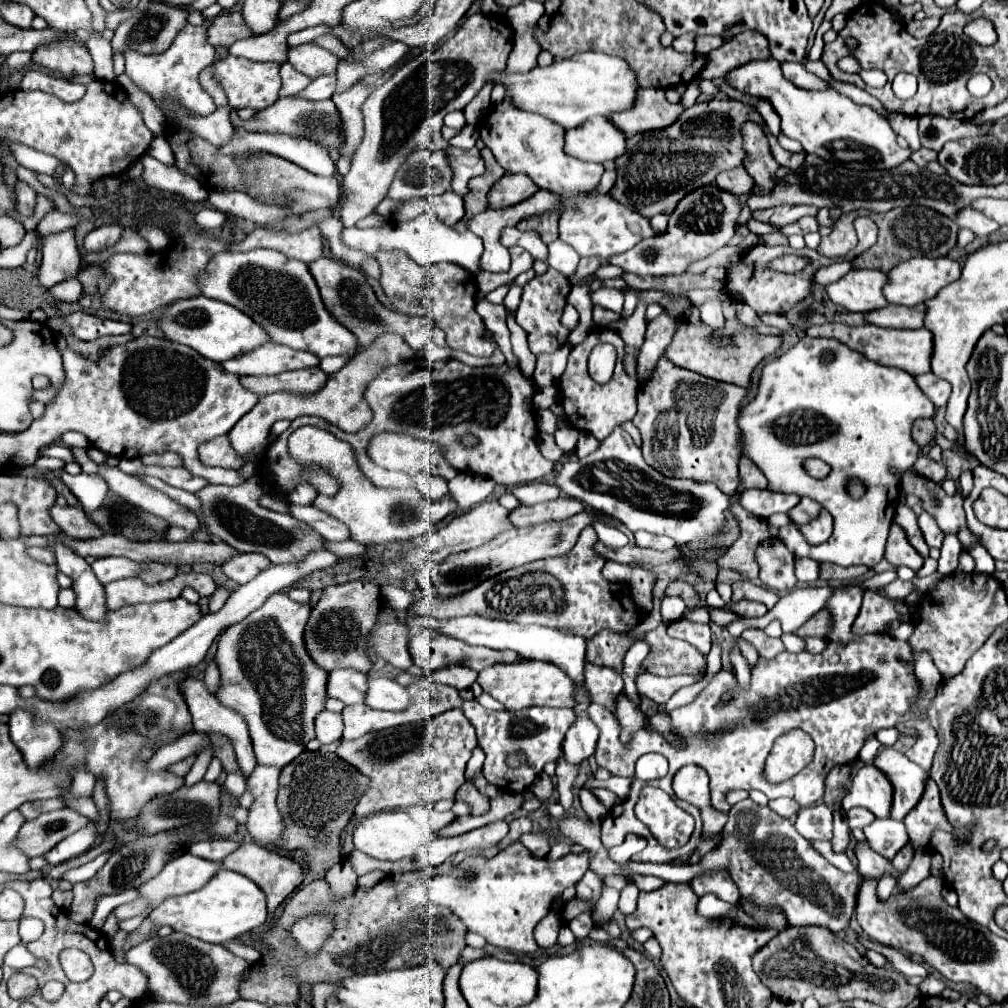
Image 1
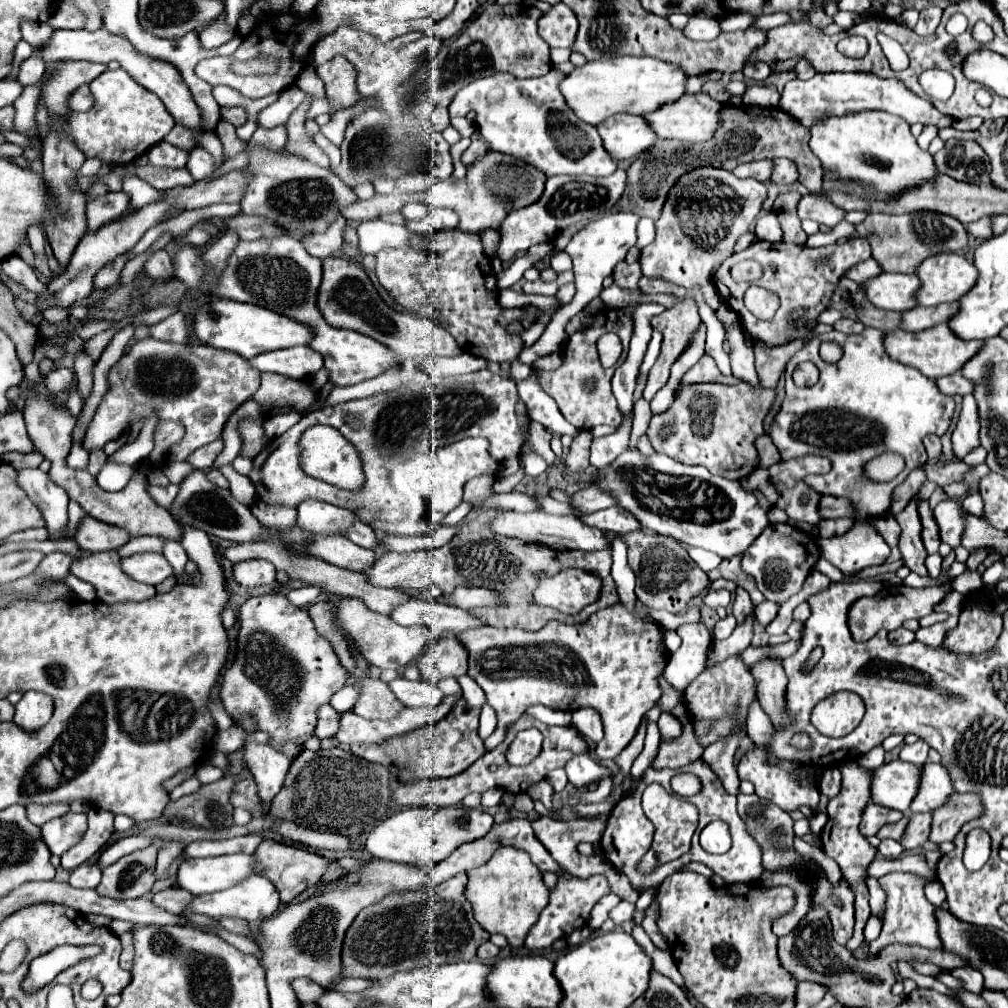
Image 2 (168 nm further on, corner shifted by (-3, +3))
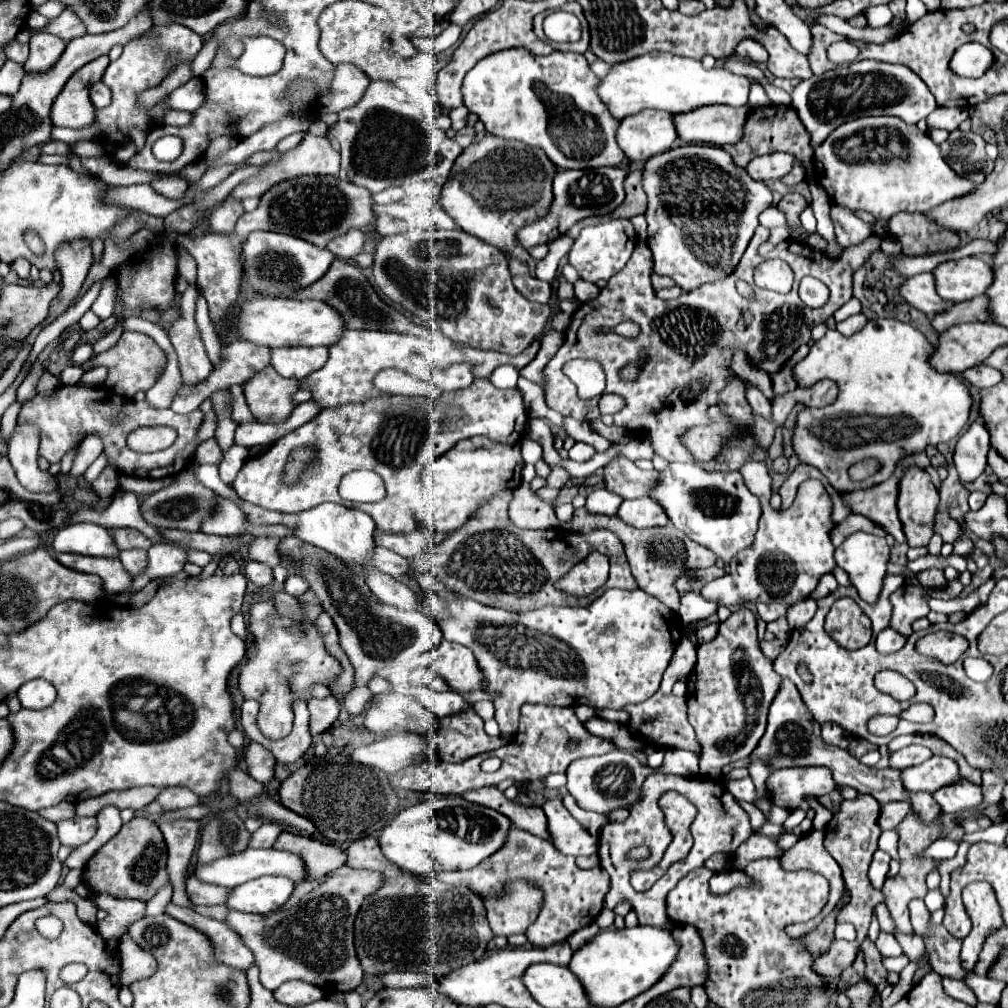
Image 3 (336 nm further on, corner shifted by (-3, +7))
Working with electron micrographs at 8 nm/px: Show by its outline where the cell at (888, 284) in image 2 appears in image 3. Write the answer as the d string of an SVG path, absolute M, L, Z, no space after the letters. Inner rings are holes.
M918 273L914 277L904 279L900 285L900 297L914 309L934 315L948 309L948 301L942 301L934 289L934 277L932 273Z

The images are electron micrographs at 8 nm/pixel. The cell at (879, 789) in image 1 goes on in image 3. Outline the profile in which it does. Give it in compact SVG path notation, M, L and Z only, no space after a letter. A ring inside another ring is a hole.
M932 755L920 765L912 765L900 771L900 779L908 793L934 793L936 789L956 781L960 777L958 765L942 755Z

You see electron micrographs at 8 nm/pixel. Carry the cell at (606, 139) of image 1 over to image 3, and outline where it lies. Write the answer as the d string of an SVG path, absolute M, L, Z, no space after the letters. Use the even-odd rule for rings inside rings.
M646 109L620 121L616 141L630 161L646 161L672 147L676 139L672 113Z

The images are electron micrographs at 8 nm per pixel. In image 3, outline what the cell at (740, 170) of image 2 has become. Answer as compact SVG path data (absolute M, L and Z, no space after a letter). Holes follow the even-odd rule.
M770 153L770 155L762 155L762 157L754 157L748 167L746 173L754 179L754 181L770 181L770 179L780 179L784 177L790 169L794 157L790 157L790 153Z

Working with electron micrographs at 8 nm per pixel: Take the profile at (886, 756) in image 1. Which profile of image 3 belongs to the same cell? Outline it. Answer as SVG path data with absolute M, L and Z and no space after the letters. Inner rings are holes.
M962 777L938 791L932 793L932 797L936 799L936 803L940 805L942 813L966 813L978 805L982 805L982 791L976 783L972 783L970 779Z

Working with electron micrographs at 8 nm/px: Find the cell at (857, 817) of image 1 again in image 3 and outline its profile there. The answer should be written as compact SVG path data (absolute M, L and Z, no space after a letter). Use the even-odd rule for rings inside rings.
M894 801L894 803L882 805L880 817L878 817L880 829L896 829L898 823L908 815L908 811L910 811L908 801Z

